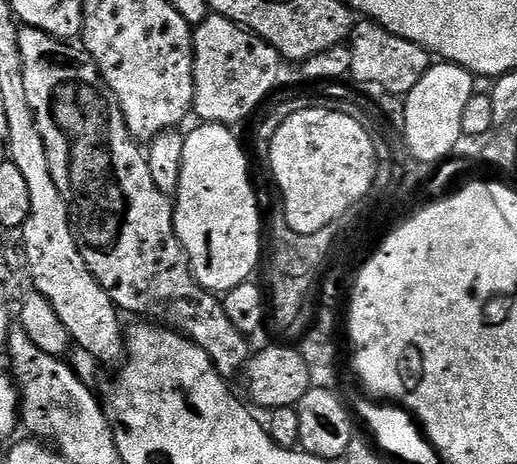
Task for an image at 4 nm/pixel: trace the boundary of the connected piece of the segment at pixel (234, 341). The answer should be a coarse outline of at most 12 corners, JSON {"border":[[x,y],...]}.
{"border":[[21,27],[78,250],[121,313],[250,359],[100,71]]}

